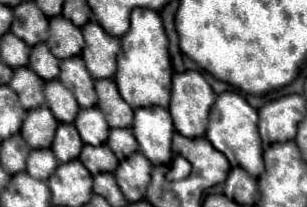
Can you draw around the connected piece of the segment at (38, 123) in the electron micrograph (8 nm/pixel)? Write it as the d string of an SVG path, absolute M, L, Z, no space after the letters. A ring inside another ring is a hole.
M41 106L27 112L27 118L21 126L21 136L31 148L49 148L57 126L59 122L53 118L51 110L47 106Z

